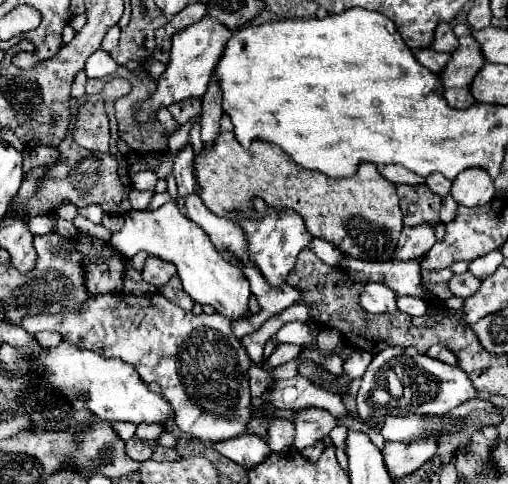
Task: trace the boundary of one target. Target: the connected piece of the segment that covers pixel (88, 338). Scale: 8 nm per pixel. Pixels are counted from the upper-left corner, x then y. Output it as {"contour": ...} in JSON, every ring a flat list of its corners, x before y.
{"contour":[[101,294,89,298,85,306,81,306,79,310,61,310,59,314,49,314,49,312,29,314,21,322,21,326,31,334,41,330,57,330,61,332,63,340,69,340,79,348,103,354,107,358,121,358,127,364,135,366,135,370,139,372,145,384,157,382,161,386,163,398,173,406,175,424,183,432,207,442,221,442,245,434,249,416,253,412,249,380,247,380,247,370,251,360,245,354,241,340,233,336,229,324,231,320,227,320,221,314,195,316,191,312,185,312,173,302,165,300,161,294,151,294,151,296]]}

